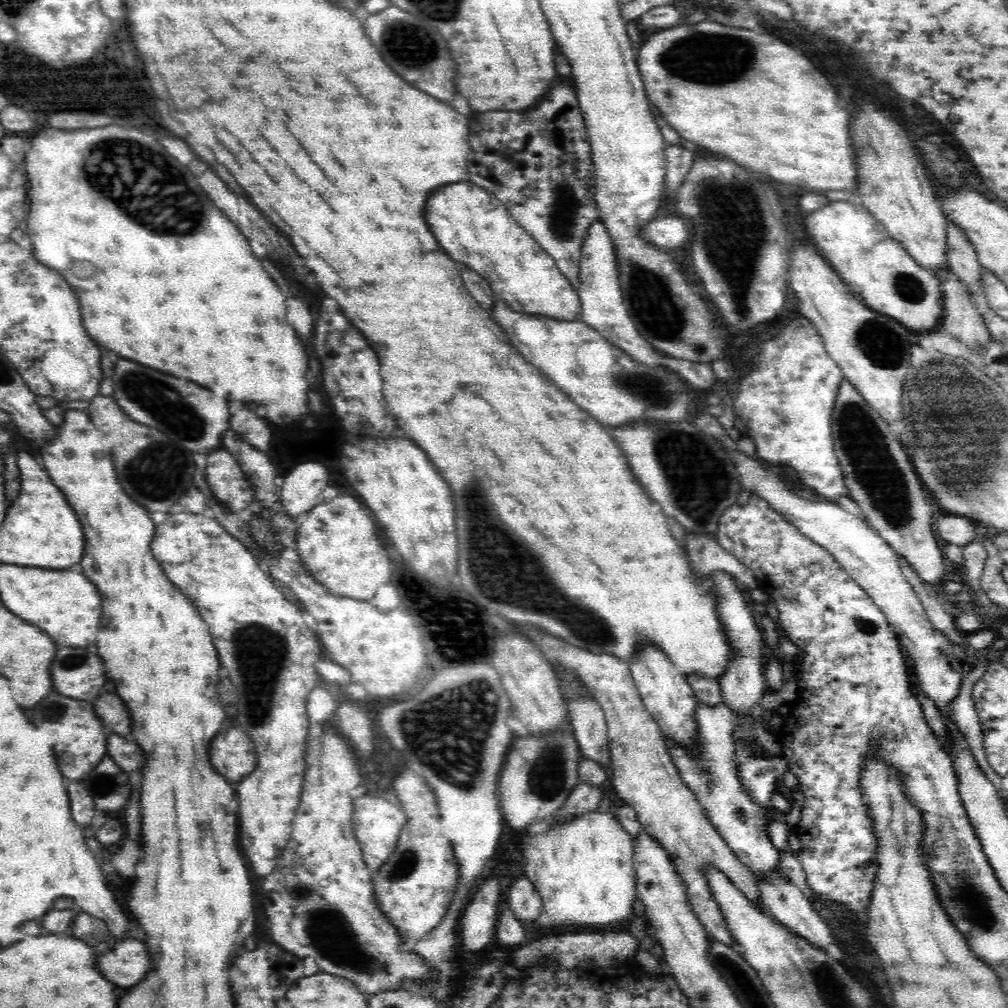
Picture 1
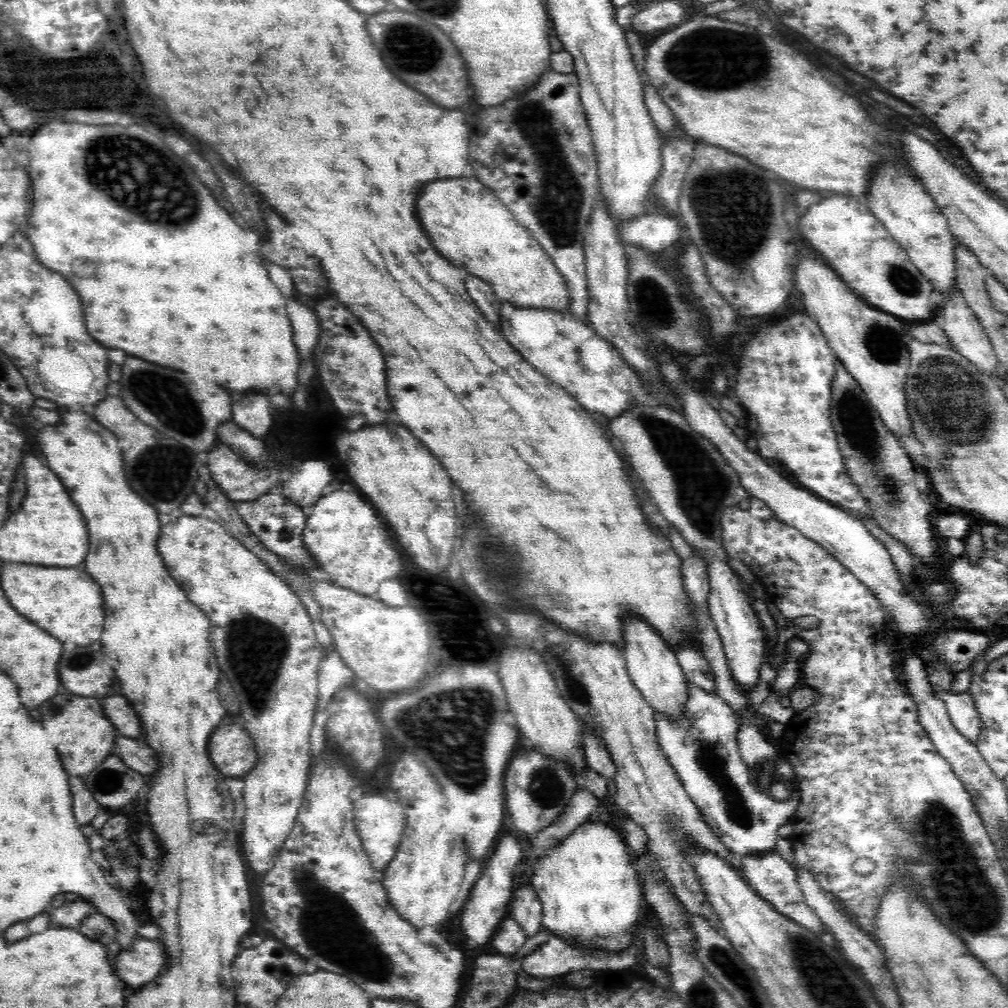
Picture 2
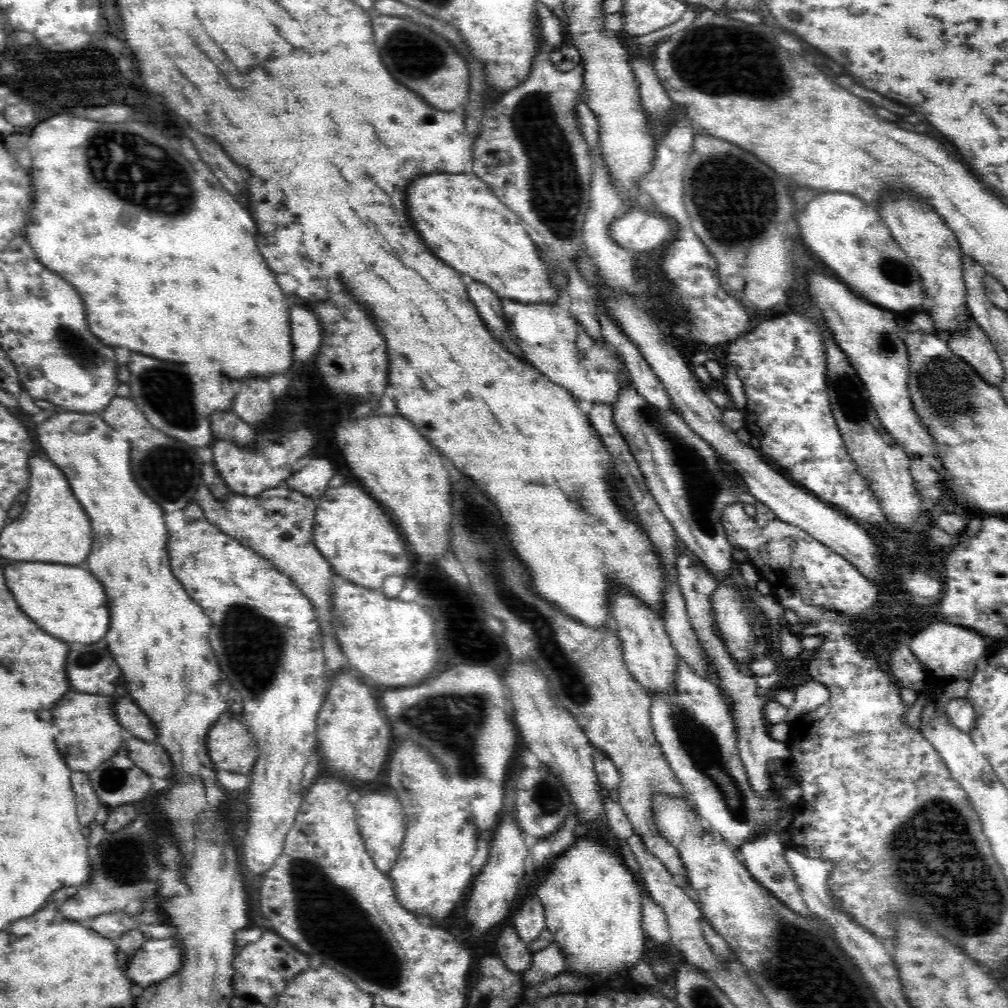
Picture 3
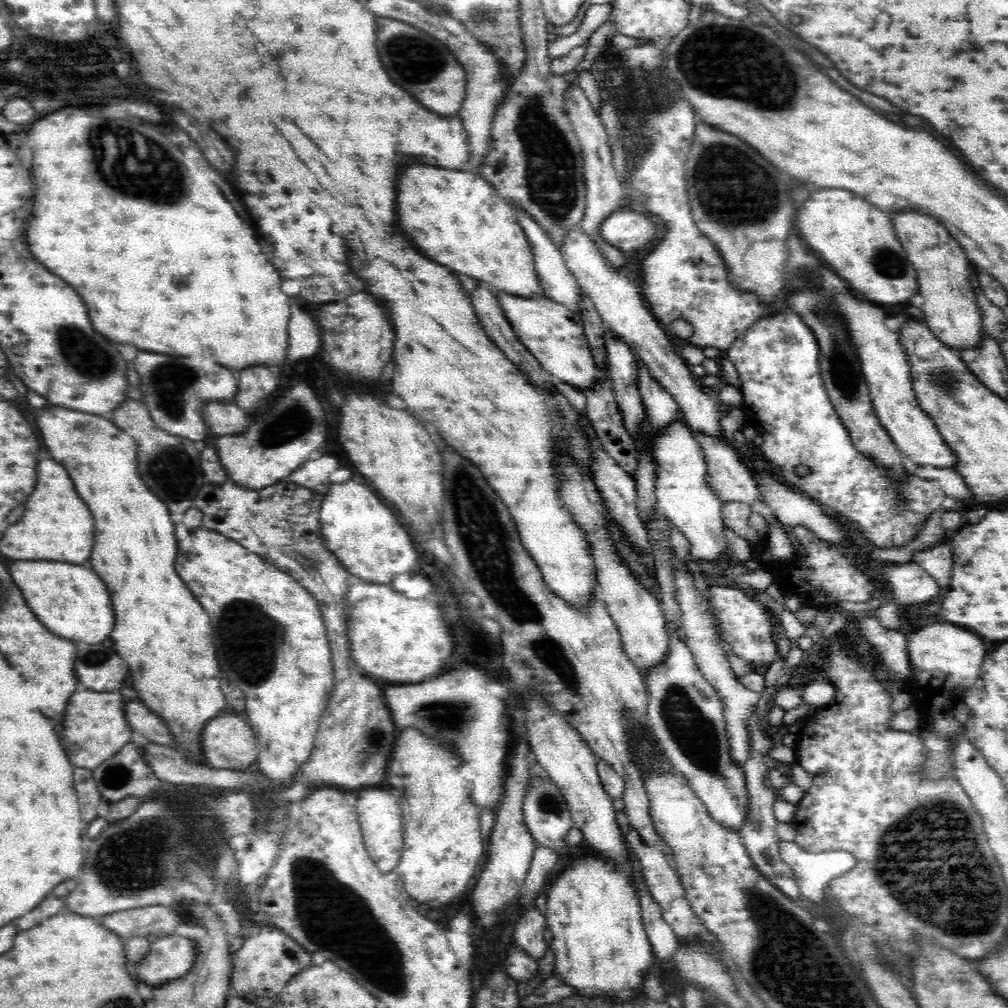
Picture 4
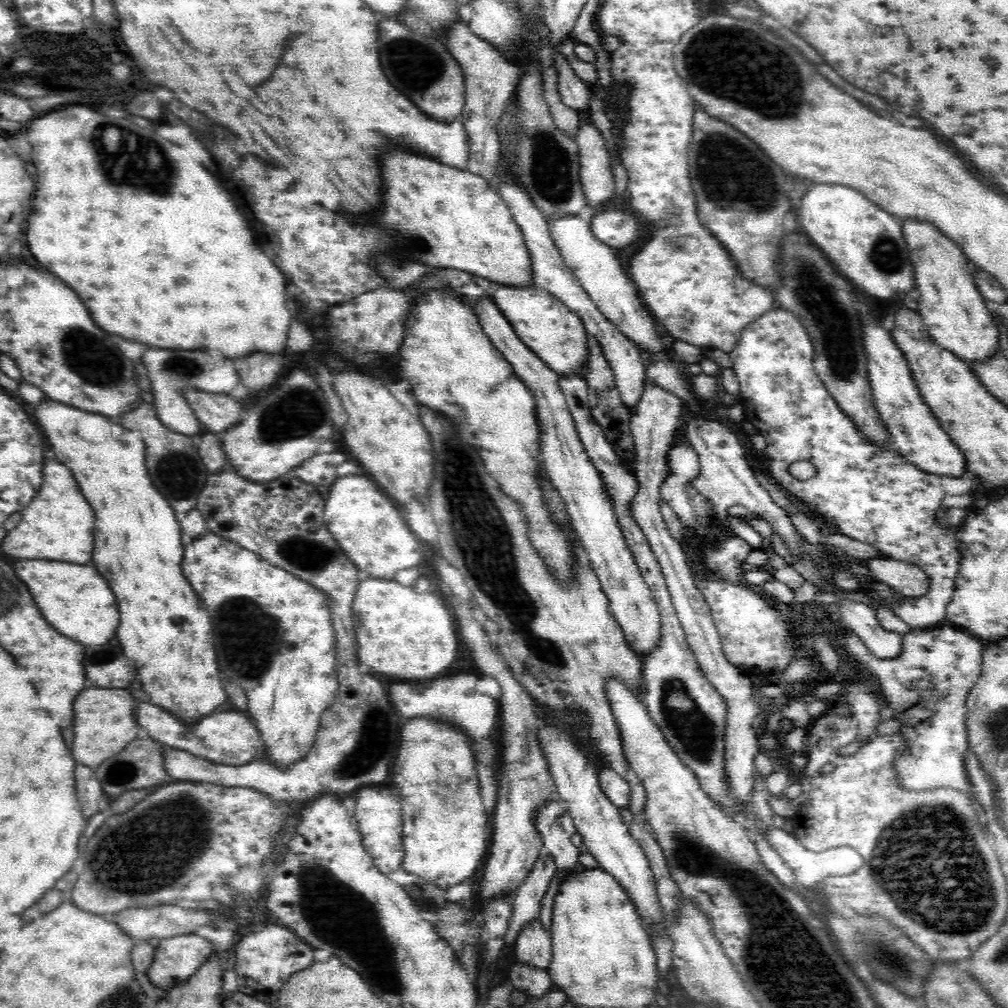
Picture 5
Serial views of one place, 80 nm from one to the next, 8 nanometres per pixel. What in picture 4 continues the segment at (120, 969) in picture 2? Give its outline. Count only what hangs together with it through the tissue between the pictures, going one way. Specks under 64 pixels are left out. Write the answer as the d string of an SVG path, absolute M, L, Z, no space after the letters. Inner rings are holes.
M158 936L150 952L136 964L138 978L146 984L164 984L186 976L196 962L195 940L182 936Z

